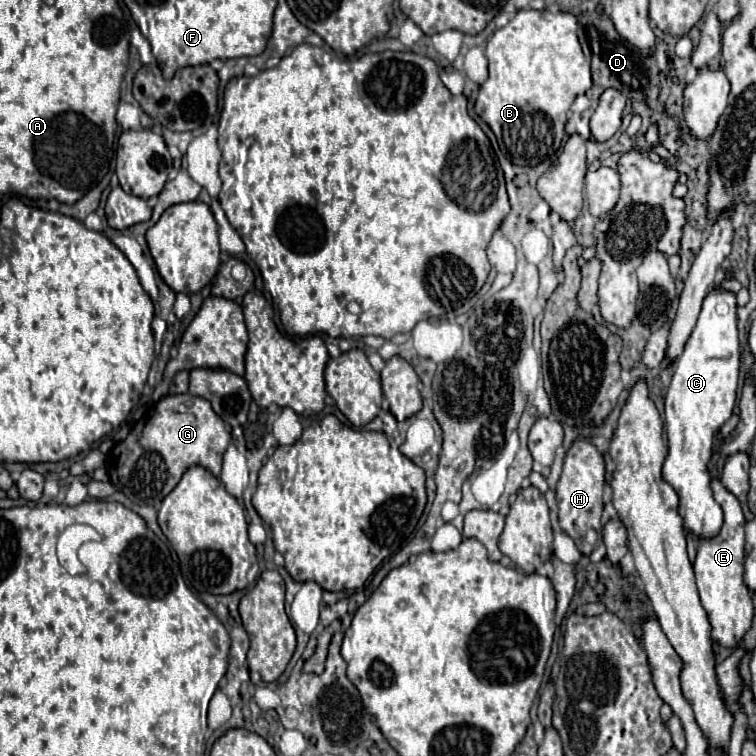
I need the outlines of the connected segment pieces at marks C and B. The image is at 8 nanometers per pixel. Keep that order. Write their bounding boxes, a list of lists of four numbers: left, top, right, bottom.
[[662,287,740,537],[476,9,592,165]]

